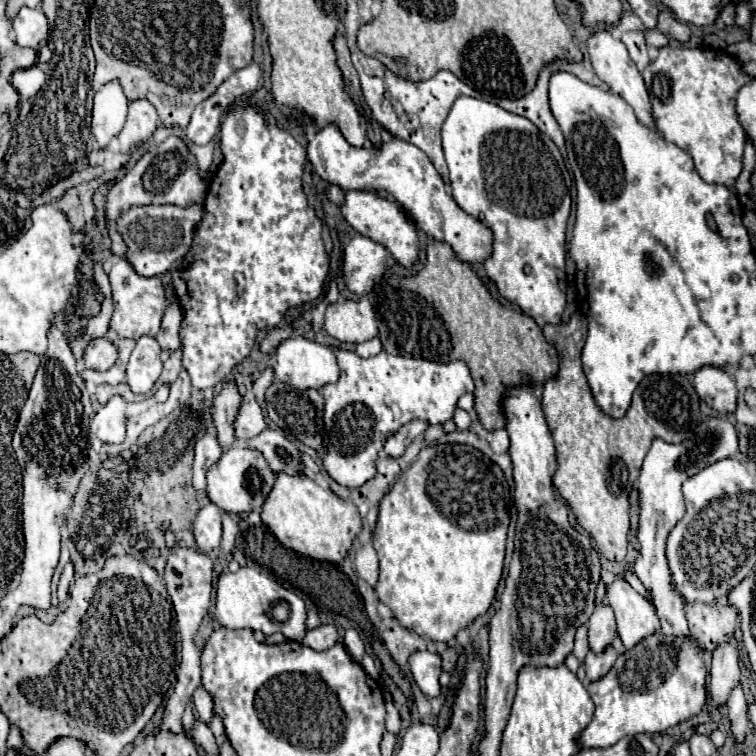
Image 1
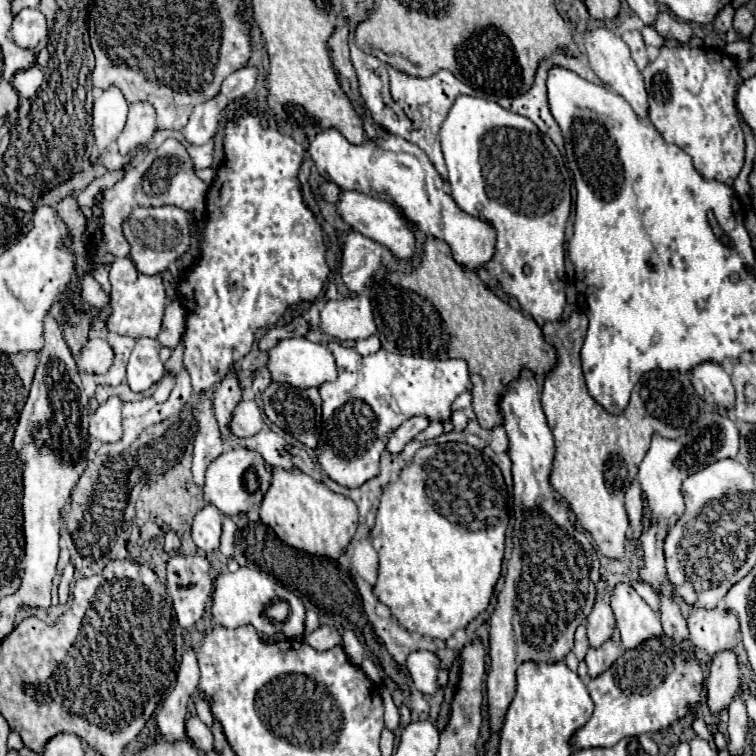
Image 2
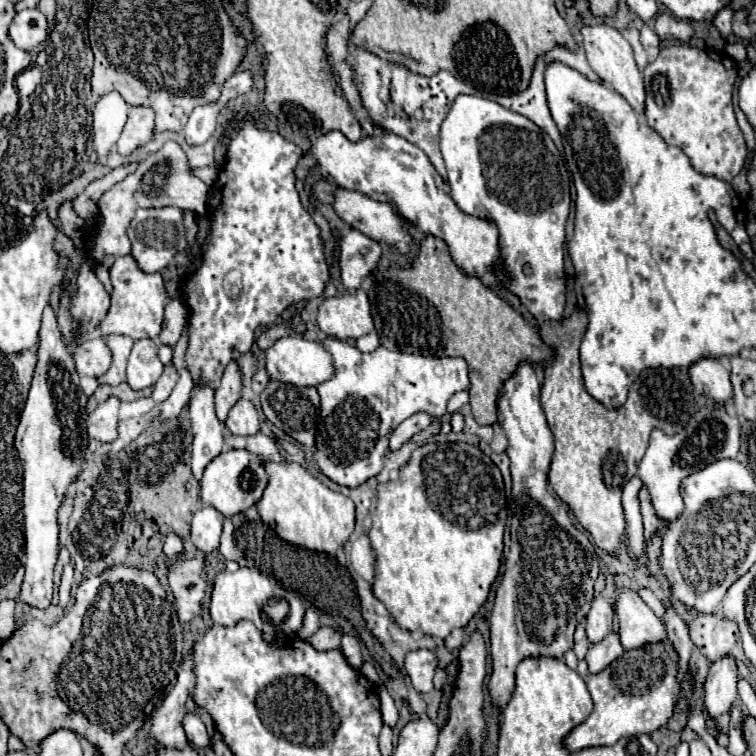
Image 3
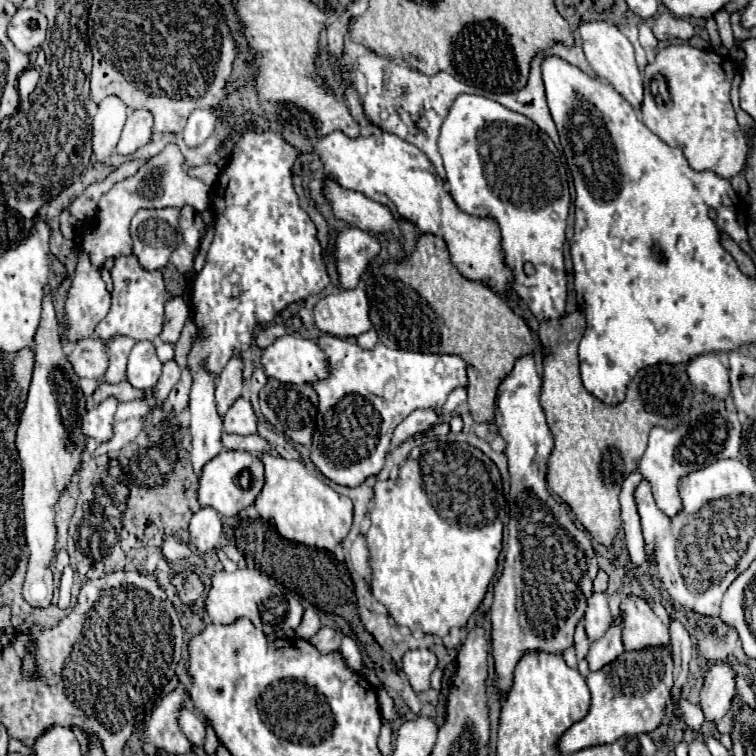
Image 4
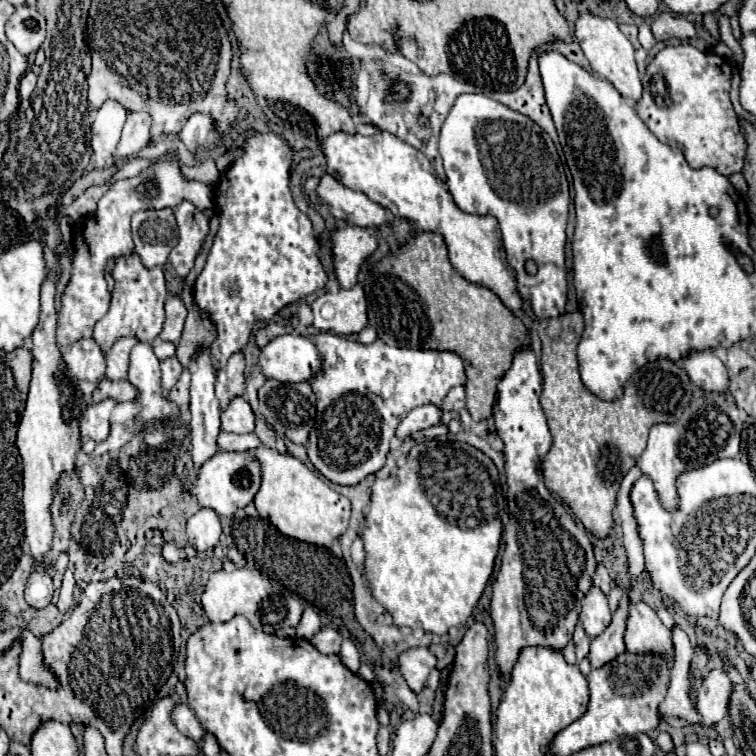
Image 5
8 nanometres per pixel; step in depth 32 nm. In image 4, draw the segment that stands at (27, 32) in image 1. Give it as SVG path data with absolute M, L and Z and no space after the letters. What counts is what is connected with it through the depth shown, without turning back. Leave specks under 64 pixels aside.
M18 8L8 24L8 38L26 54L46 40L46 16L36 8Z

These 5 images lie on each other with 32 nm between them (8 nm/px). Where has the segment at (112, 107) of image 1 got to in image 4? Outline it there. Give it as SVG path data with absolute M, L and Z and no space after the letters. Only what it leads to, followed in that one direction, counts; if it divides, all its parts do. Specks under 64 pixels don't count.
M106 96L96 110L92 122L92 146L100 164L108 162L108 156L114 152L120 132L126 122L128 106L118 96Z

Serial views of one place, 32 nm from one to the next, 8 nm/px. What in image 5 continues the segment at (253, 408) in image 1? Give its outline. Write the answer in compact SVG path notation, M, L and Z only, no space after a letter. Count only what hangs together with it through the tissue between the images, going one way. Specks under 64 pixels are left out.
M244 398L232 400L228 408L222 412L222 430L234 434L250 434L254 432L254 412Z

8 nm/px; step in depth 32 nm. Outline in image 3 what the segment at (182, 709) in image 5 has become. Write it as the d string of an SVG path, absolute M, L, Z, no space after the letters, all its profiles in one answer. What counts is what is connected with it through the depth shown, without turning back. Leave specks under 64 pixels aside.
M188 712L188 714L184 716L184 732L186 732L188 742L190 742L192 746L204 748L204 750L210 748L210 734L208 734L208 730L206 730L206 726L204 726L204 722L200 720L198 714L190 714L190 712Z

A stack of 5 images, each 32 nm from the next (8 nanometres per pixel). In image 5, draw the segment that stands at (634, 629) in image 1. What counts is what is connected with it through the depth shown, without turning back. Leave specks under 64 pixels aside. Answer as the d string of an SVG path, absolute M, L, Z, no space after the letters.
M646 602L628 604L624 644L628 652L660 652L672 662L672 634Z

